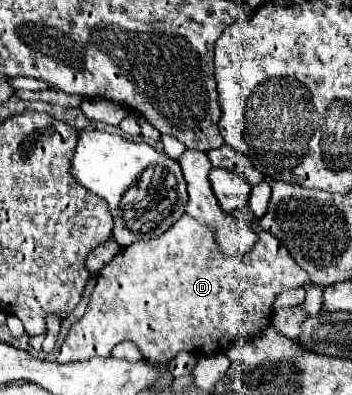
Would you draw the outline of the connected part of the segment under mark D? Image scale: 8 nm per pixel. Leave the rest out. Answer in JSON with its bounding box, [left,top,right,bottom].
[56,215,310,365]

